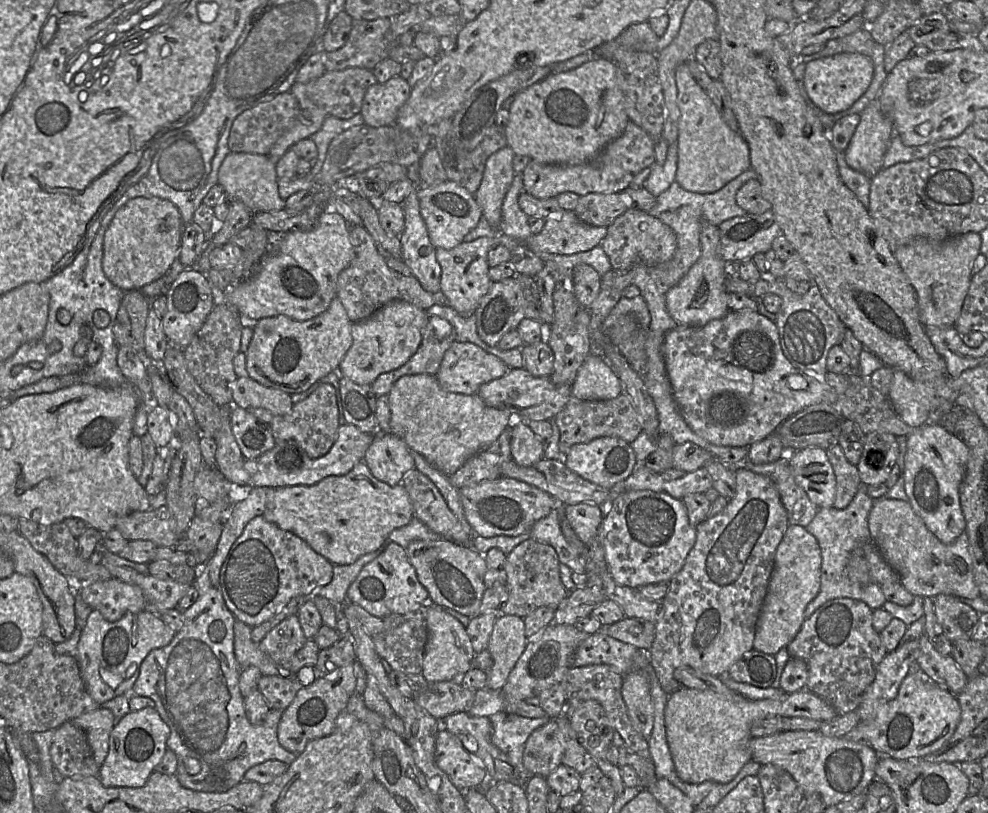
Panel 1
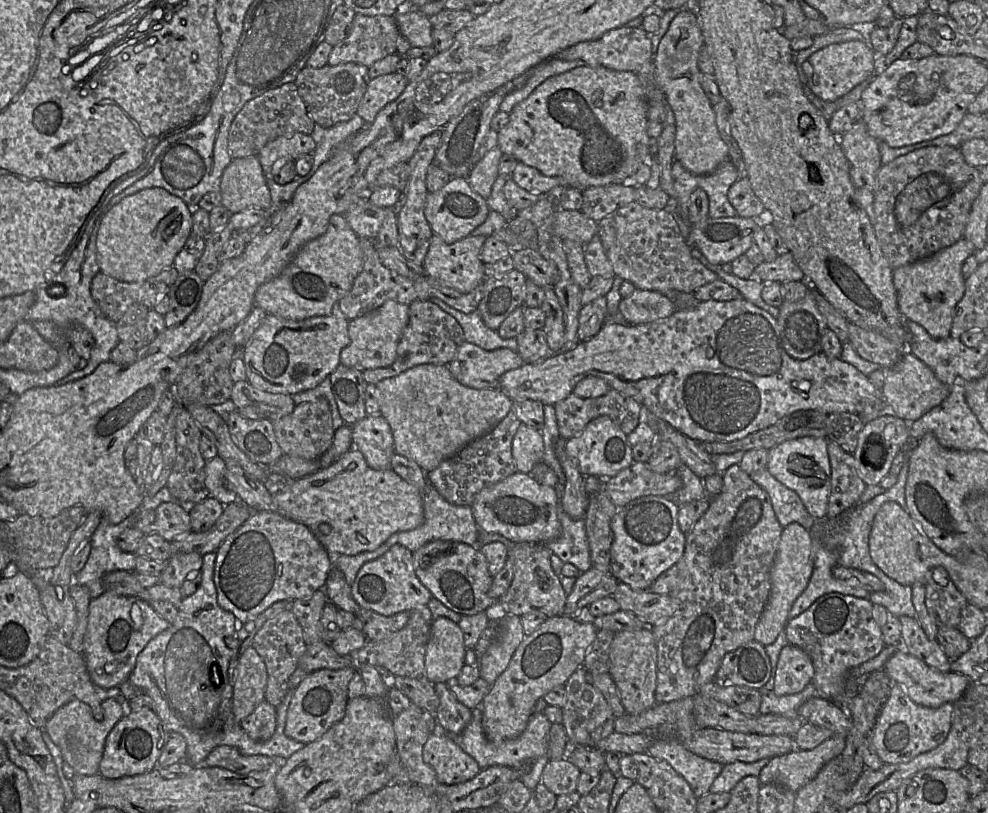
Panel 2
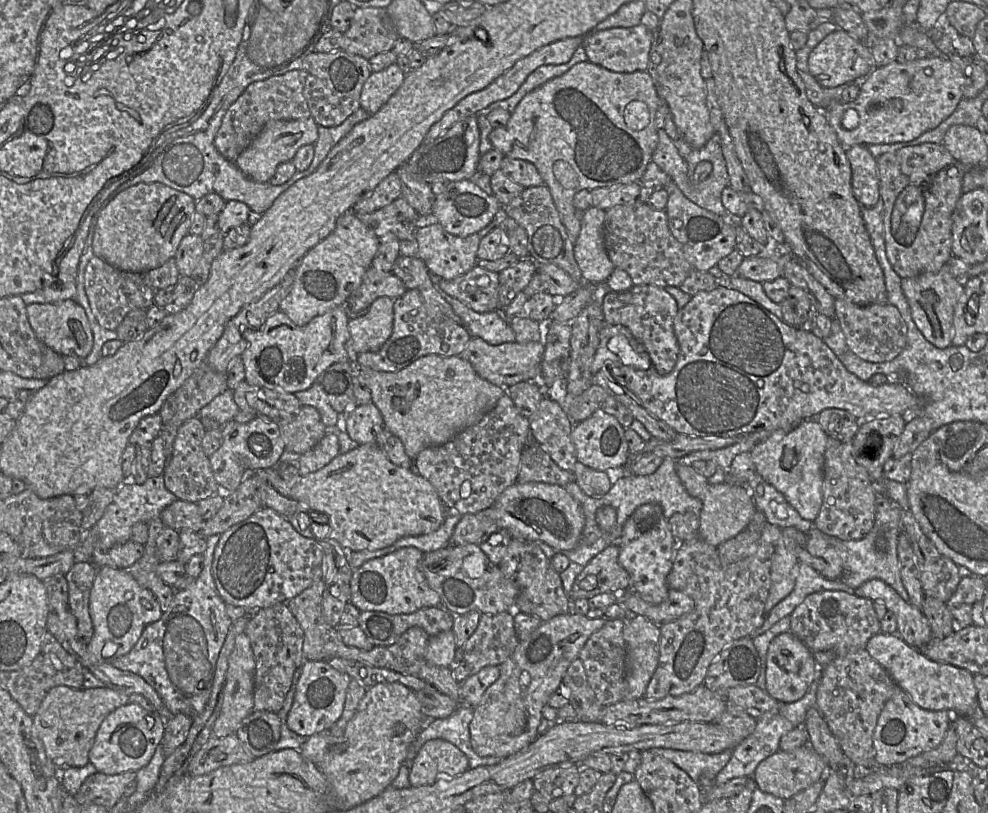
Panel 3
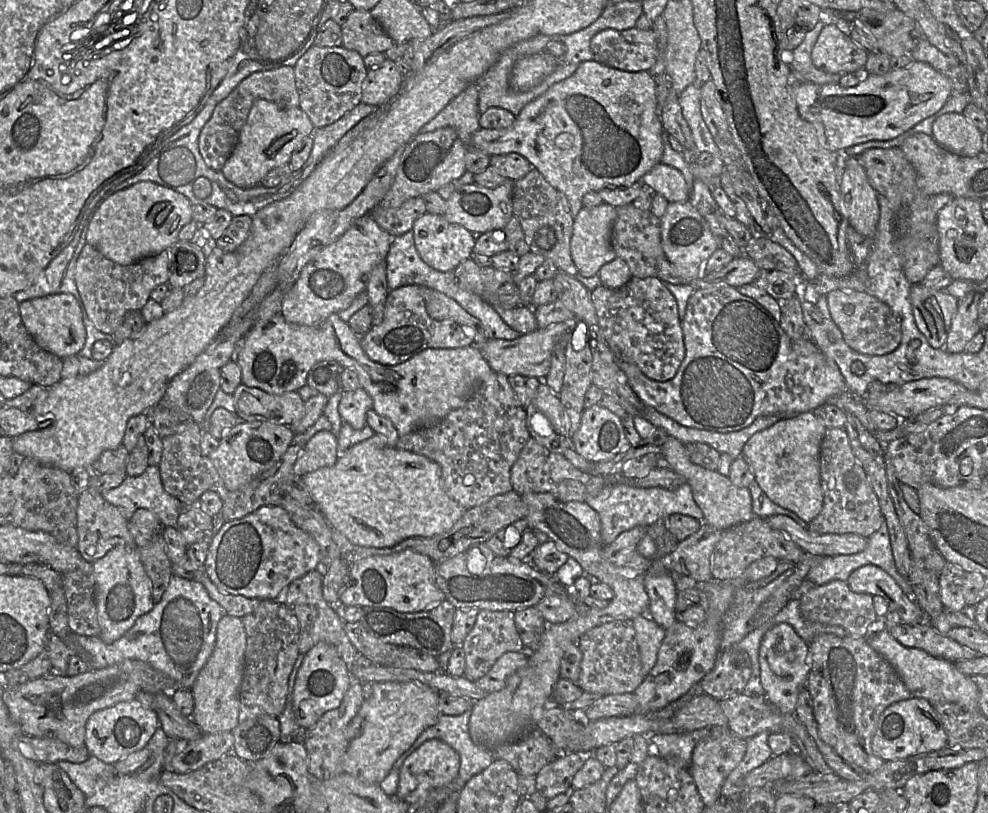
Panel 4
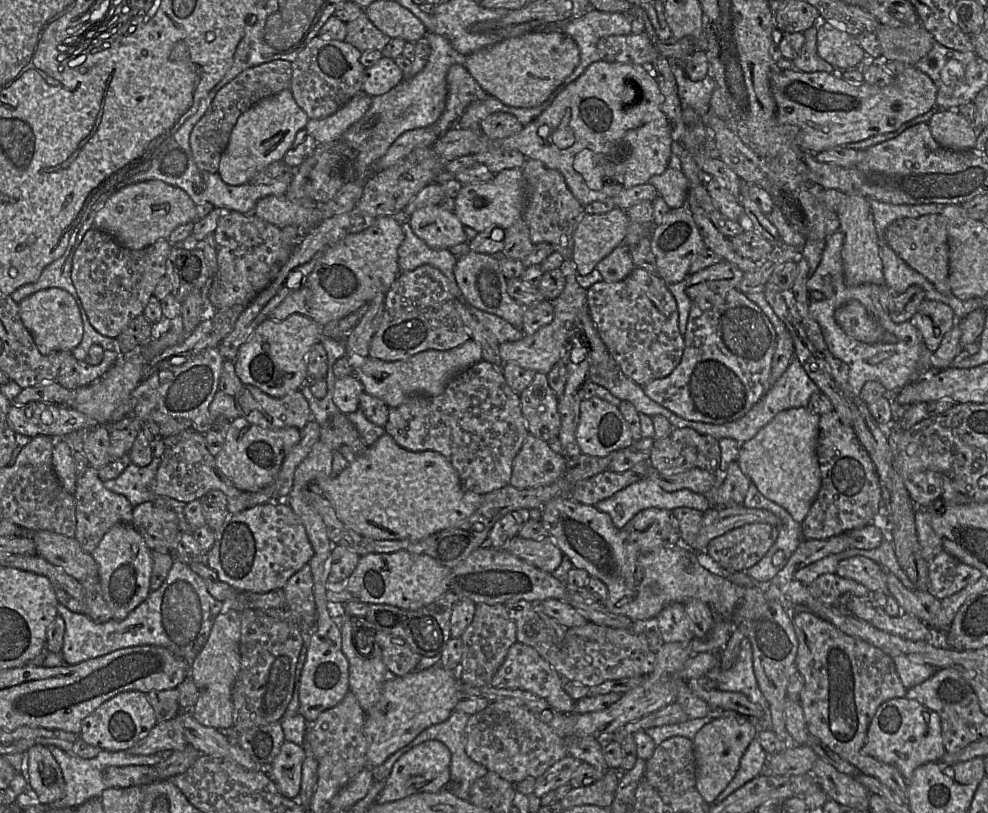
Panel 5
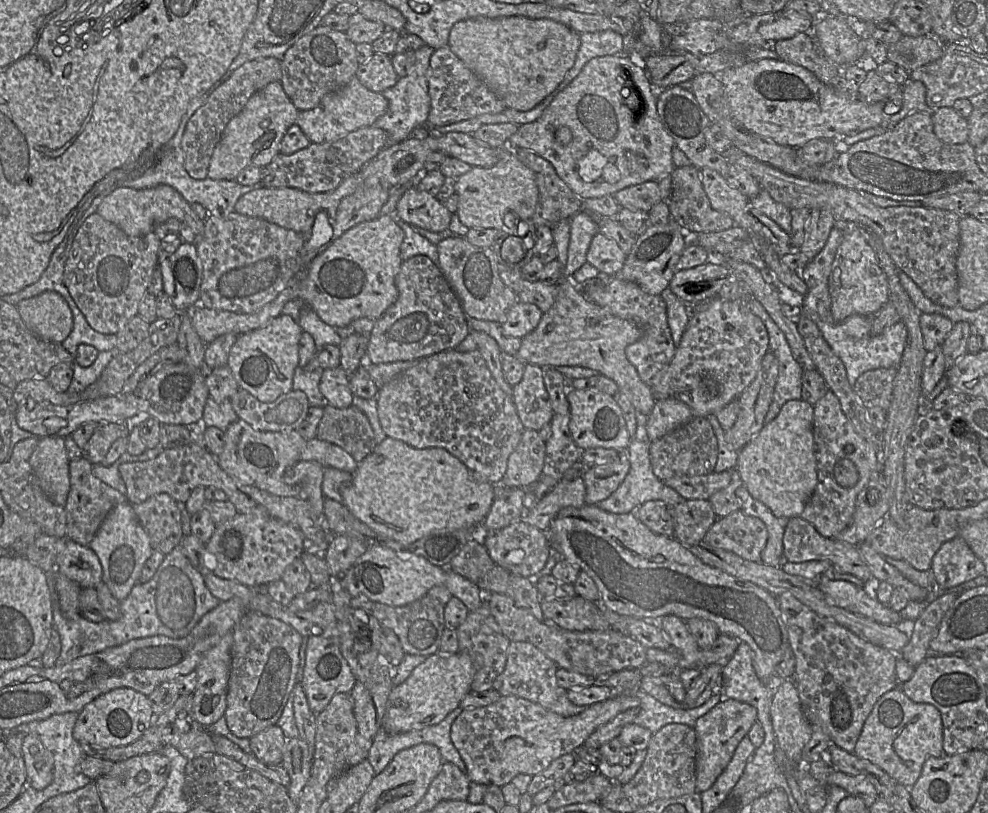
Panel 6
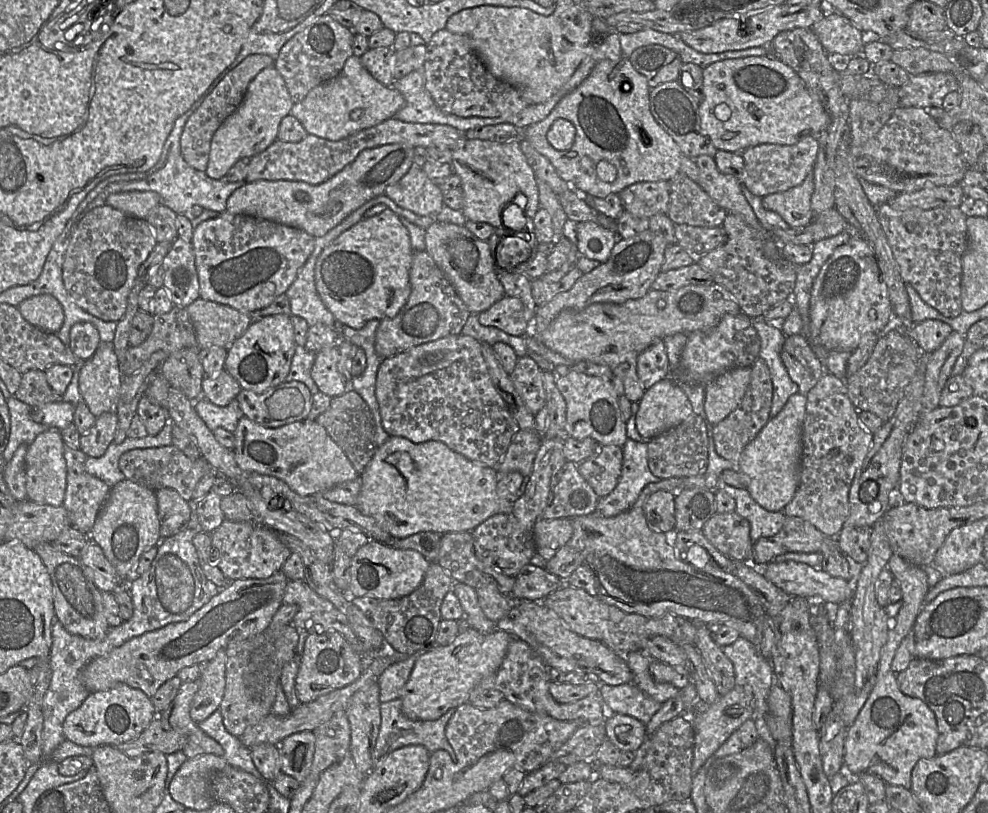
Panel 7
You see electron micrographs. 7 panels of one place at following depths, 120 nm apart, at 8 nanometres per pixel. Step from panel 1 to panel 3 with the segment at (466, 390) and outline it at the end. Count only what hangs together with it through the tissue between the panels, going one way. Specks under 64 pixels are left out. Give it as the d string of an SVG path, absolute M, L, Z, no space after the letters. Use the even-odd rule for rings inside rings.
M471 337L460 356L466 359L474 371L488 382L507 389L522 381L535 381L540 378L544 344L541 341L525 344L515 342L491 345L479 337Z

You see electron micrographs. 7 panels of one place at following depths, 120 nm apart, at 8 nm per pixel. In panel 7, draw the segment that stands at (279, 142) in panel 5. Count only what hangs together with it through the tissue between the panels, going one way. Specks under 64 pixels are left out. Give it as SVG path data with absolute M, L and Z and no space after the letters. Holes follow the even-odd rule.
M275 66L260 71L250 82L240 106L214 133L206 175L212 179L222 179L238 160L250 159L268 148L277 139L280 122L291 113L293 104L286 84Z

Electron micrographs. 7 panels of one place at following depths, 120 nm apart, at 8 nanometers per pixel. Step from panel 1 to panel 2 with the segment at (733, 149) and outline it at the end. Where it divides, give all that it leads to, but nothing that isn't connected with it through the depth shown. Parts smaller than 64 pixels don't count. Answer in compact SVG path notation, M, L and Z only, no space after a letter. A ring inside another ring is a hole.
M683 8L671 21L667 32L660 41L657 52L654 54L655 82L664 92L667 103L675 115L675 158L681 162L686 170L695 175L712 173L719 164L729 160L728 146L718 131L713 104L700 83L698 57L703 44L703 34L699 26L698 15L688 8Z

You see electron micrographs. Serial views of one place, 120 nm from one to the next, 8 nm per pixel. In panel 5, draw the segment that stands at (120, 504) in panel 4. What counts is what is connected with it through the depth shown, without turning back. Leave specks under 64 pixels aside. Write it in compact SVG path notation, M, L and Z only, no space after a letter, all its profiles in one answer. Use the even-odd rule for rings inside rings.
M153 457L152 461L144 467L130 463L117 478L104 481L104 486L114 493L124 495L133 507L152 501L172 509L177 515L179 529L182 532L192 533L193 529L184 516L186 503L168 496L157 495L151 489L151 482L156 476L160 462L160 457Z

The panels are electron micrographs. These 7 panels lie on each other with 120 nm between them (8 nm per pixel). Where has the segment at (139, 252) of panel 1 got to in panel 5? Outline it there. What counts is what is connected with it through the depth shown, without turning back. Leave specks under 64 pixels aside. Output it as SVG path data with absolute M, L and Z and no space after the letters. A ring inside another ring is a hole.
M150 180L127 187L116 185L103 192L93 228L109 234L122 247L139 250L159 239L167 239L179 225L196 220L196 205L184 190L161 180Z

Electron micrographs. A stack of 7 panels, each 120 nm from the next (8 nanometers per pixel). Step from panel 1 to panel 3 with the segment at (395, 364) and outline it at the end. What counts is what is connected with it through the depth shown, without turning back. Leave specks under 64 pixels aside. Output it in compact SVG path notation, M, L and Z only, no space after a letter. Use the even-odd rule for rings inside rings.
M389 297L376 299L367 312L349 318L350 338L347 350L355 365L356 357L363 352L376 352L389 339L393 331L394 300Z

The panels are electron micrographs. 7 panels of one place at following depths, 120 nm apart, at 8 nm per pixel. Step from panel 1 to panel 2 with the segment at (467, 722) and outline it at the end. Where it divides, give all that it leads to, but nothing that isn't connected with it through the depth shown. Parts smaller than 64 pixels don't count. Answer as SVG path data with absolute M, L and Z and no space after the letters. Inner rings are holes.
M436 683L440 703L435 713L441 729L450 735L460 734L472 718L472 710L459 702L450 690L449 683Z

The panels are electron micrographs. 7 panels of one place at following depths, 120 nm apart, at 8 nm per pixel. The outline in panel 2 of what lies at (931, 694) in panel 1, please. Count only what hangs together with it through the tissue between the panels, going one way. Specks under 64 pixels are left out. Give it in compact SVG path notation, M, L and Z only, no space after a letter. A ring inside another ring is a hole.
M892 683L888 699L871 732L870 742L885 765L907 763L946 740L952 725L953 708L953 703L945 703L937 708L918 705L901 685ZM833 736L811 750L794 750L769 759L758 778L763 784L777 784L793 792L814 779L832 759L839 757L846 745L846 737Z

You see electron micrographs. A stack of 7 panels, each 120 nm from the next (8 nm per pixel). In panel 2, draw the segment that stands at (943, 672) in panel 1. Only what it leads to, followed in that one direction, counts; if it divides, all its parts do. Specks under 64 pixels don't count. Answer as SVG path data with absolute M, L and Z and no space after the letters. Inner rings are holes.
M901 616L899 621L903 649L935 670L951 671L951 660L937 640L928 638L916 617Z

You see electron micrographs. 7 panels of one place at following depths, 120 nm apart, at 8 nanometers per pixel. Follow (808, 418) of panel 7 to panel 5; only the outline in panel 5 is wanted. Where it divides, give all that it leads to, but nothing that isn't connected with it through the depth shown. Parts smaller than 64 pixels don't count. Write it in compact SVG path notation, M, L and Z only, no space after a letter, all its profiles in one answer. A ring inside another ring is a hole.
M835 410L820 416L817 457L821 487L801 523L804 540L825 540L880 520L883 512L883 485L875 465L853 427L845 424Z

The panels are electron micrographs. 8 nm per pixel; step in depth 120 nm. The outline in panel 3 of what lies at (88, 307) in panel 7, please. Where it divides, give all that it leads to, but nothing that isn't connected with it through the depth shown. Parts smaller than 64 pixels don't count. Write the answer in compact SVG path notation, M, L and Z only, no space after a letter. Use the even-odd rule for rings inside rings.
M93 256L85 268L84 284L85 292L98 323L105 329L118 328L125 316L132 310L147 310L154 303L156 293L166 287L174 287L179 278L174 258L166 261L162 266L142 273L126 272L119 270L101 258Z

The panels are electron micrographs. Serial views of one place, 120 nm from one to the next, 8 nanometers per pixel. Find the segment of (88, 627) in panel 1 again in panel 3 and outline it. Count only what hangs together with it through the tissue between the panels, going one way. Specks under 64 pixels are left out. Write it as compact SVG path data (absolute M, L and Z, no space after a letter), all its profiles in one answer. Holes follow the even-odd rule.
M110 566L97 568L90 593L89 612L93 624L93 636L87 643L87 649L97 660L104 663L111 663L114 659L127 654L139 640L144 628L158 621L163 613L151 591L140 586L125 569Z

